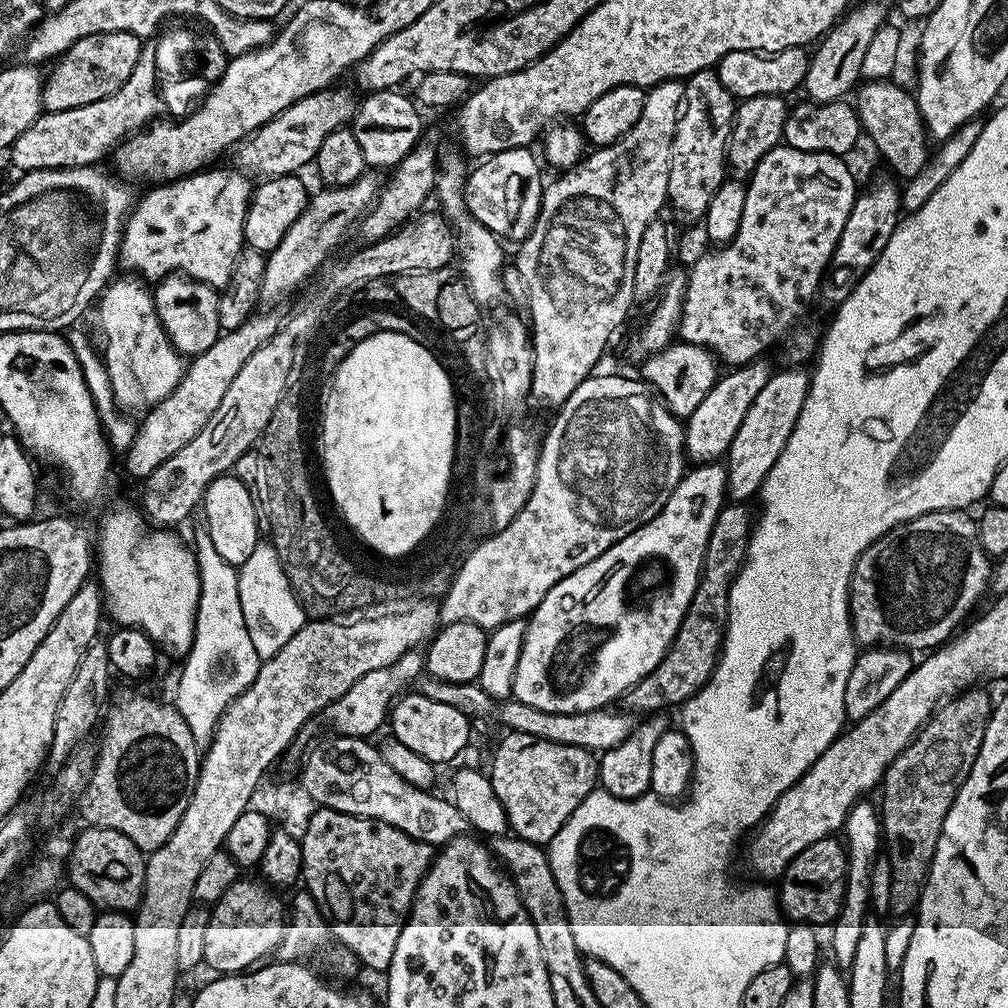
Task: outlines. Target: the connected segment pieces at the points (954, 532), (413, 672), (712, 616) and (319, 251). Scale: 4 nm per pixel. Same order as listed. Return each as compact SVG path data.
M964 510L927 512L891 528L860 555L848 587L848 609L857 645L935 650L969 619L968 611L983 598L984 591L989 591L994 564L982 550L976 520L968 514Z
M417 650L402 654L402 658L398 658L398 662L394 662L382 670L370 670L370 674L362 674L362 678L358 678L358 682L354 682L354 686L350 686L350 690L346 690L346 694L342 694L342 698L338 698L332 704L324 707L323 719L328 719L329 726L333 728L331 731L337 736L372 738L372 735L383 724L385 727L394 699L404 690L402 688L411 680L419 681L424 671L423 651Z
M728 502L720 509L716 515L714 526L710 530L710 538L706 542L706 554L704 555L704 568L700 571L700 584L696 588L696 593L692 599L692 604L688 607L688 613L682 618L682 626L678 634L673 638L672 645L666 650L662 662L650 670L634 685L629 688L622 697L623 711L629 714L660 714L664 708L682 706L698 690L702 690L708 684L708 679L712 676L712 671L716 669L716 664L720 660L720 650L724 646L724 631L728 628L728 599L732 584L740 572L740 567L748 558L748 538L752 535L752 525L754 523L754 512L748 509L749 505L744 502Z
M366 170L354 183L338 188L325 187L318 194L313 193L302 214L290 226L275 250L267 253L259 299L276 300L294 291L307 276L313 277L325 265L324 259L337 246L344 232L371 208L384 187L384 181L385 177L379 171Z

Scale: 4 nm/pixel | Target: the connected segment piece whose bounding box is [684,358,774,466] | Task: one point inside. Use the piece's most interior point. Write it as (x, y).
(708, 432)

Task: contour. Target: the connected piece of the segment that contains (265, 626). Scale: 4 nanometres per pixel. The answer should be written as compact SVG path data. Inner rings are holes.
M260 542L250 558L238 568L238 598L241 600L242 617L245 618L246 630L254 644L254 650L261 661L269 660L298 630L306 623L306 609L300 603L290 582L282 570L282 562L271 543Z

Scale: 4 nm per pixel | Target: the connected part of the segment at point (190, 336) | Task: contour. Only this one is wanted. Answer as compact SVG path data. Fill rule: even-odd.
M169 274L155 285L154 303L156 317L181 357L191 358L202 354L202 350L210 350L222 334L218 322L218 292L208 284L191 280L188 276Z

